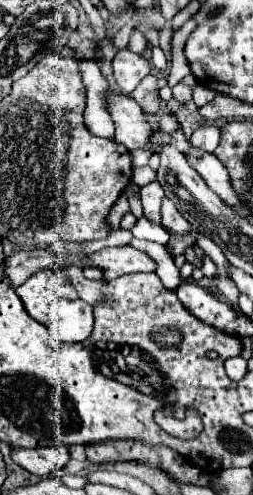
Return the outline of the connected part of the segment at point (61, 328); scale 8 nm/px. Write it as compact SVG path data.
M60 300L50 310L48 330L54 340L66 344L84 342L92 334L94 316L92 306L82 300Z

